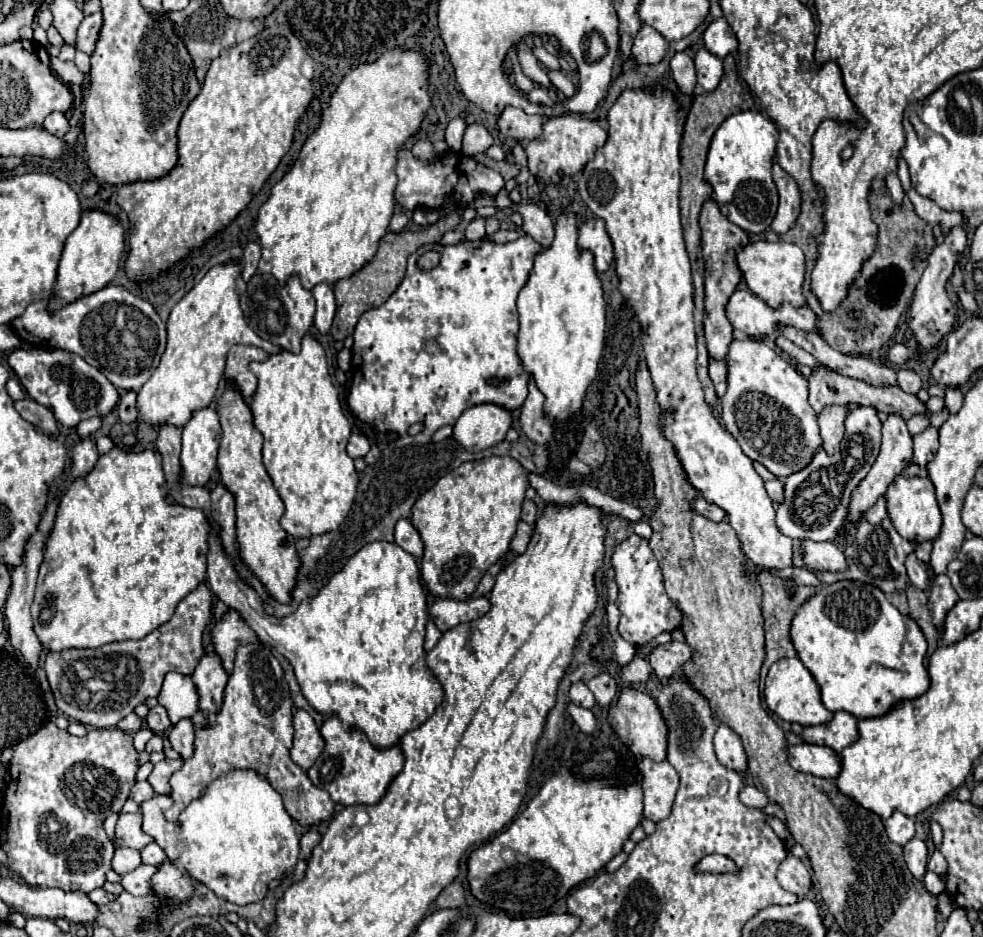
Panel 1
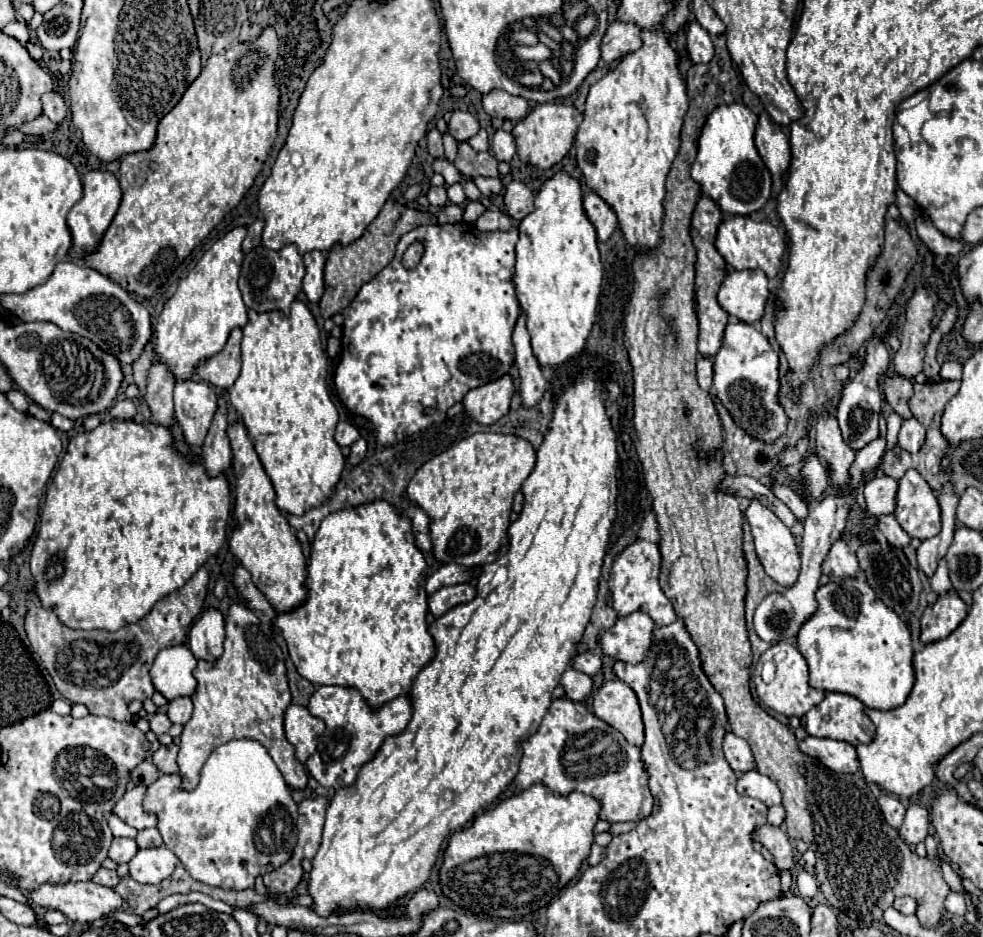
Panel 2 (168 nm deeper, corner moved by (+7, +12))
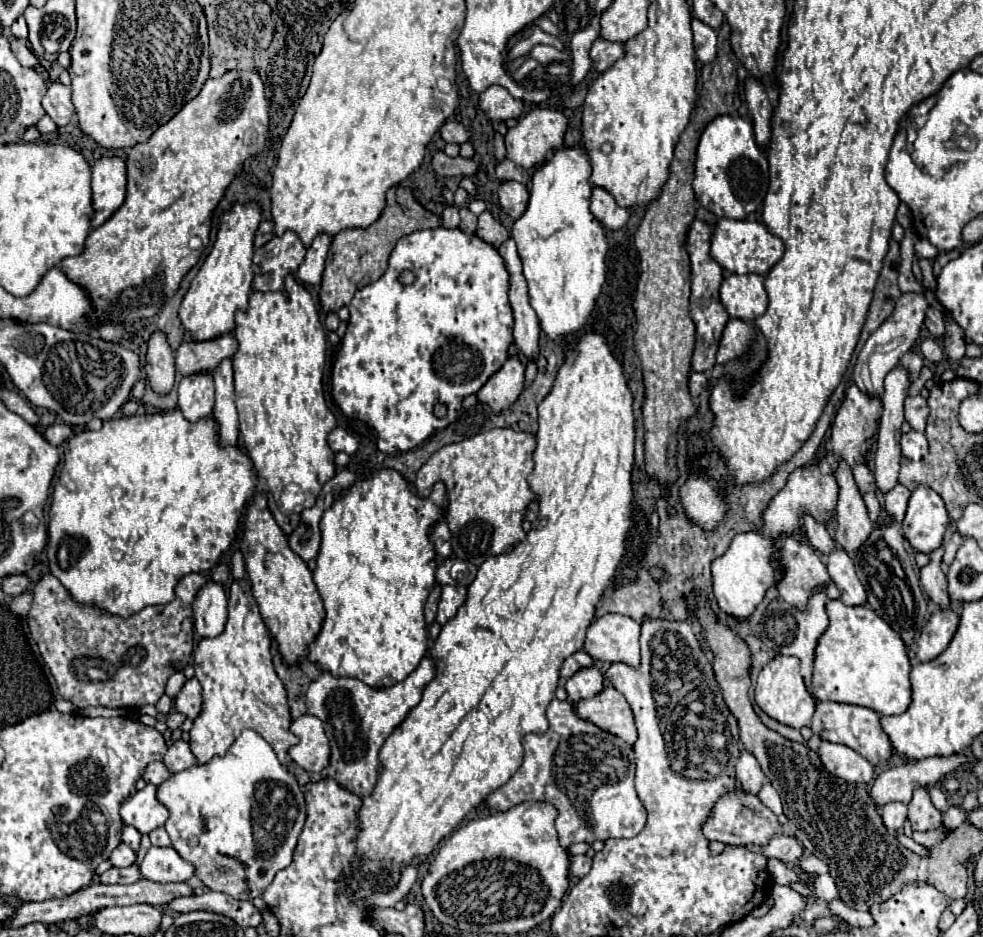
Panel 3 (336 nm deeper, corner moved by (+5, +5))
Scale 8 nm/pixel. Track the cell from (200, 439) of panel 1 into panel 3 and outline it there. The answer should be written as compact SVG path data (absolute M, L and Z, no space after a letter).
M210 372L184 376L178 388L178 406L186 420L196 422L212 414L214 408L214 378Z

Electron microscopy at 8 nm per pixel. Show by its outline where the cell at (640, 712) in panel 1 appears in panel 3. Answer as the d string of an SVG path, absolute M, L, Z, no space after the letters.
M606 686L594 698L576 702L574 710L582 720L592 722L614 736L620 736L628 744L634 744L638 738L634 716L626 698L612 686Z

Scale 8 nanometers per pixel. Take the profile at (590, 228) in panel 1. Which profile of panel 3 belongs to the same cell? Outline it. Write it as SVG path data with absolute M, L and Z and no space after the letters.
M594 186L594 190L592 190L592 206L590 206L590 210L608 230L622 228L626 224L628 216L630 216L630 210L618 206L614 196L608 190L600 188L600 186Z

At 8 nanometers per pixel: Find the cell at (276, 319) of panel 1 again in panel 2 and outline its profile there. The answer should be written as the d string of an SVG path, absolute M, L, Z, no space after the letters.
M286 245L280 251L270 251L266 247L256 247L252 249L242 263L240 271L240 293L244 299L244 305L248 311L264 313L264 311L282 311L288 315L290 305L296 301L296 297L302 291L302 281L304 281L304 263L302 257L298 255L296 245Z

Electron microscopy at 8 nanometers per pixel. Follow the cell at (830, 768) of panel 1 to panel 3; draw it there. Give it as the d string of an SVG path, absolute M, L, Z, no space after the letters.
M822 742L818 754L824 768L848 784L868 784L874 778L872 764L844 744Z

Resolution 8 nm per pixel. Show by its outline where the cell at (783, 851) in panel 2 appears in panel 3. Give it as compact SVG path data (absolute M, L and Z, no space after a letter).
M740 788L726 792L716 804L714 814L710 816L710 822L702 826L702 832L708 840L720 840L724 844L732 846L744 846L744 844L768 844L772 834L778 834L782 826L776 820L776 814L766 808L754 794L742 792Z

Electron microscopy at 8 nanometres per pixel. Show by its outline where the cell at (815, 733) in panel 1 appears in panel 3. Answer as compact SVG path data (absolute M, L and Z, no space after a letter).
M818 702L814 718L812 718L812 730L822 740L850 746L852 750L862 754L876 768L882 768L892 760L890 738L886 738L886 732L880 726L880 714L870 708L852 706L852 704L838 704L838 702Z

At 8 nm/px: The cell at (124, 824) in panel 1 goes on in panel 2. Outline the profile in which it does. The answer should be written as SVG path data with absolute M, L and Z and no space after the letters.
M136 785L132 791L126 791L126 795L114 805L114 813L128 823L134 829L146 829L146 827L156 827L156 817L148 815L142 811L142 799L144 799L146 787Z

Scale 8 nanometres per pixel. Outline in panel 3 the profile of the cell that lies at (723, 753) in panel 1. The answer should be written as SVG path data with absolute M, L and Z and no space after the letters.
M742 752L736 764L736 776L740 780L742 790L750 794L758 794L758 790L764 786L766 776L758 764L758 760L750 752Z

